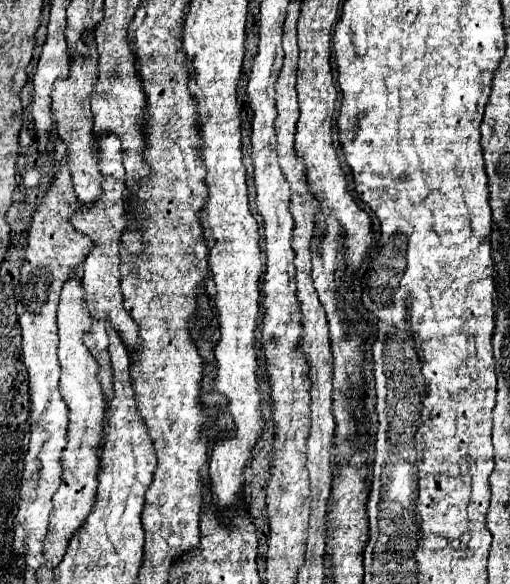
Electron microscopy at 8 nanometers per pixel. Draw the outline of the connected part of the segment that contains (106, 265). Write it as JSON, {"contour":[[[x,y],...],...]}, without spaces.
{"contour":[[[104,136],[98,138],[96,148],[100,150],[100,172],[104,176],[102,188],[104,194],[98,198],[96,206],[90,208],[80,208],[78,214],[72,218],[72,224],[78,232],[86,234],[94,242],[92,254],[86,256],[84,262],[84,276],[82,276],[82,288],[84,288],[84,304],[88,308],[88,314],[92,318],[92,326],[88,334],[84,334],[84,342],[90,350],[90,354],[96,358],[100,370],[98,378],[102,384],[102,392],[106,402],[112,400],[112,366],[110,366],[110,356],[108,356],[108,332],[106,324],[112,324],[112,328],[120,334],[122,342],[126,344],[130,354],[136,354],[140,350],[140,326],[132,322],[132,316],[124,310],[122,306],[122,288],[120,288],[120,246],[122,246],[122,234],[128,224],[126,218],[126,206],[124,206],[124,166],[122,166],[122,148],[120,140],[116,136]]]}

